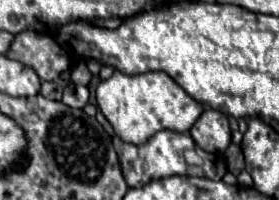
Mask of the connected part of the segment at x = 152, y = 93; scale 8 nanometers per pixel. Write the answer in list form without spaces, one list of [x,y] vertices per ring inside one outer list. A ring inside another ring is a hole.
[[[113,72],[109,80],[103,80],[95,92],[97,106],[103,116],[113,126],[115,134],[129,144],[145,144],[159,130],[187,132],[197,116],[201,116],[203,106],[193,100],[171,76],[165,72],[147,72],[127,76],[123,72]]]

